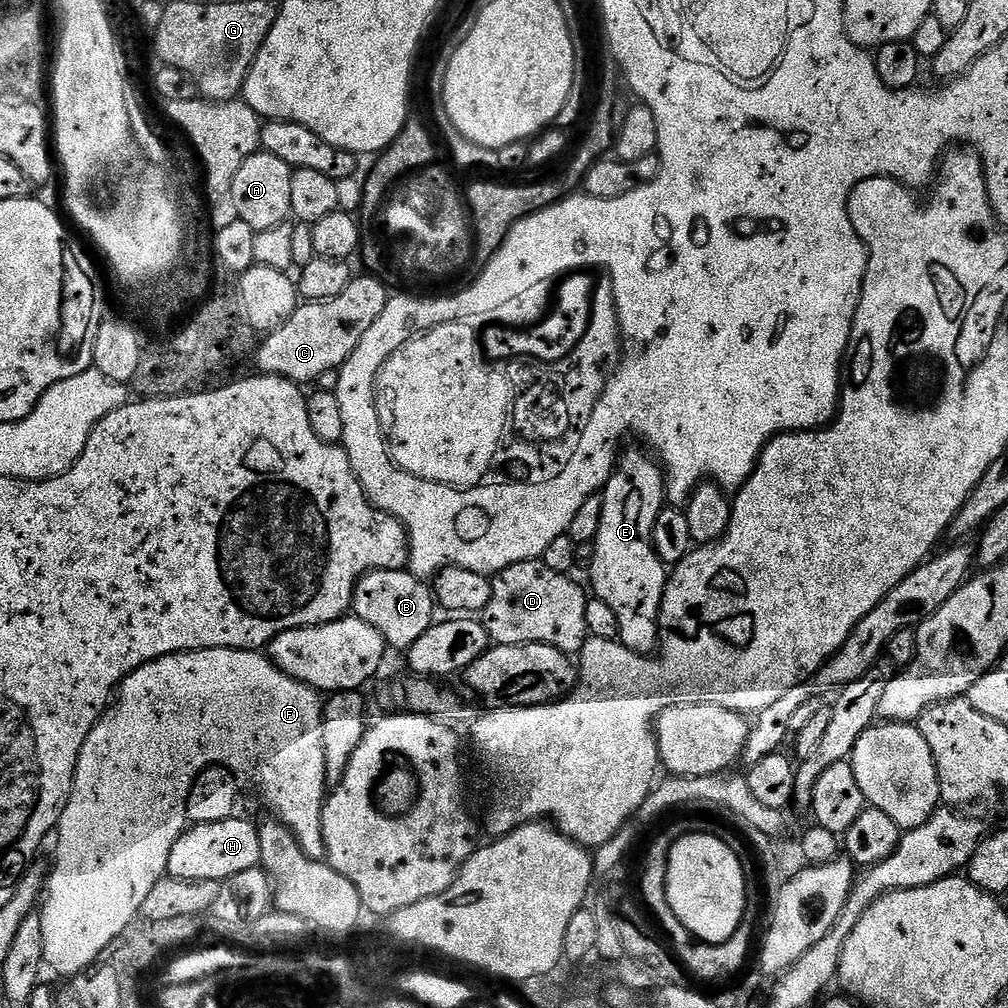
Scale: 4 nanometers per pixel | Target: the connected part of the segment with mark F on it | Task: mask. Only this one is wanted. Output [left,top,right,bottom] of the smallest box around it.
[39,648,330,978]

